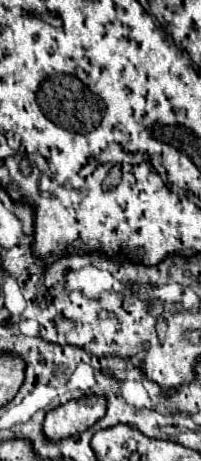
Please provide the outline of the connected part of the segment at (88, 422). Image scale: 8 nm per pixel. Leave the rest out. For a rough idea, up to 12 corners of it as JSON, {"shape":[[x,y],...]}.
{"shape":[[103,395],[67,401],[45,415],[49,439],[87,431],[107,411]]}

